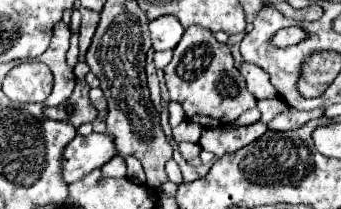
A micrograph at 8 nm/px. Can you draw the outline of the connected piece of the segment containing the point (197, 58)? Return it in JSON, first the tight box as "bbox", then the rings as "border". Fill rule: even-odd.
{"bbox":[164,27,256,129],"border":[[[204,27],[186,29],[174,49],[172,61],[164,67],[164,79],[170,99],[184,107],[188,121],[198,123],[204,129],[224,127],[236,121],[244,111],[256,107],[256,97],[246,89],[246,81],[238,73],[228,45],[218,43],[212,31],[206,31]]]}

